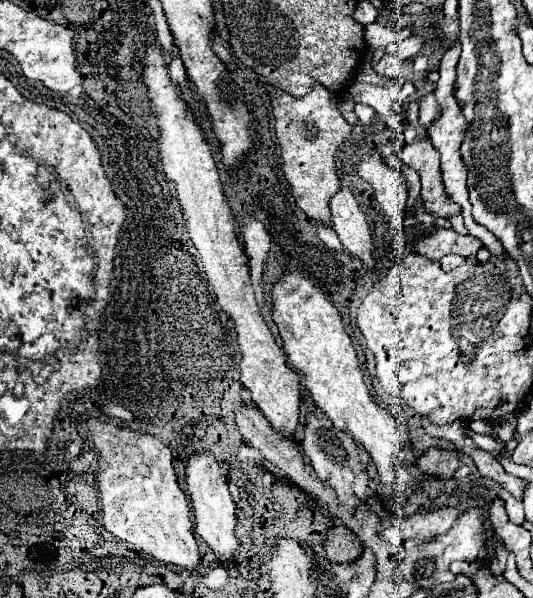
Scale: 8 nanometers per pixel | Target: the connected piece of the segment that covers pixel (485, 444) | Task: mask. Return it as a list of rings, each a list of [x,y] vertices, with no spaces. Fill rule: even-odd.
[[[468,429],[466,434],[473,439],[477,447],[480,447],[491,453],[499,453],[502,450],[502,446],[488,435],[477,434],[471,429]]]

